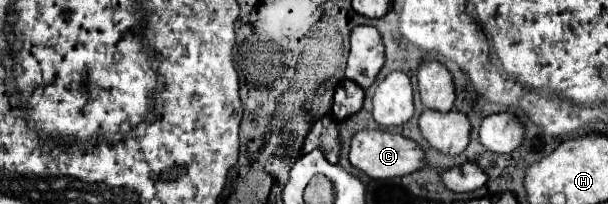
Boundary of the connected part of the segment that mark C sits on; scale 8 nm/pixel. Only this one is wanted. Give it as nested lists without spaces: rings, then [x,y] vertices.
[[[359,131],[353,137],[349,161],[367,173],[371,179],[393,179],[403,177],[409,173],[415,173],[425,167],[425,151],[411,139],[399,135],[399,133],[387,133],[387,131]]]

